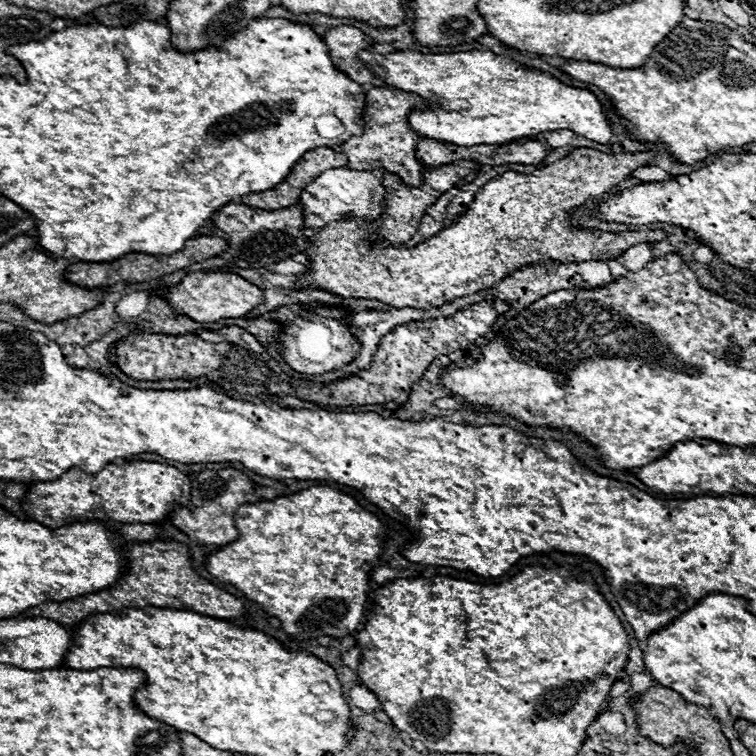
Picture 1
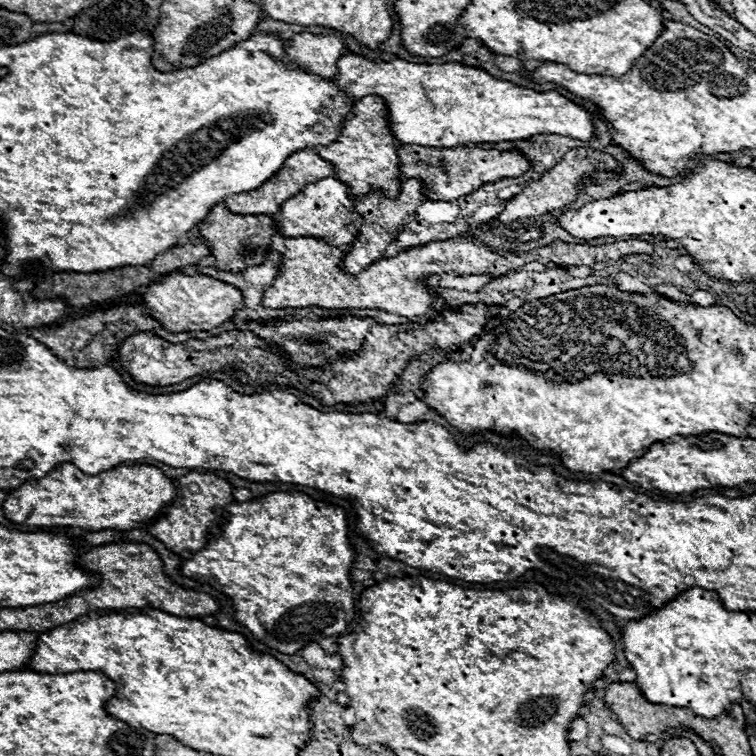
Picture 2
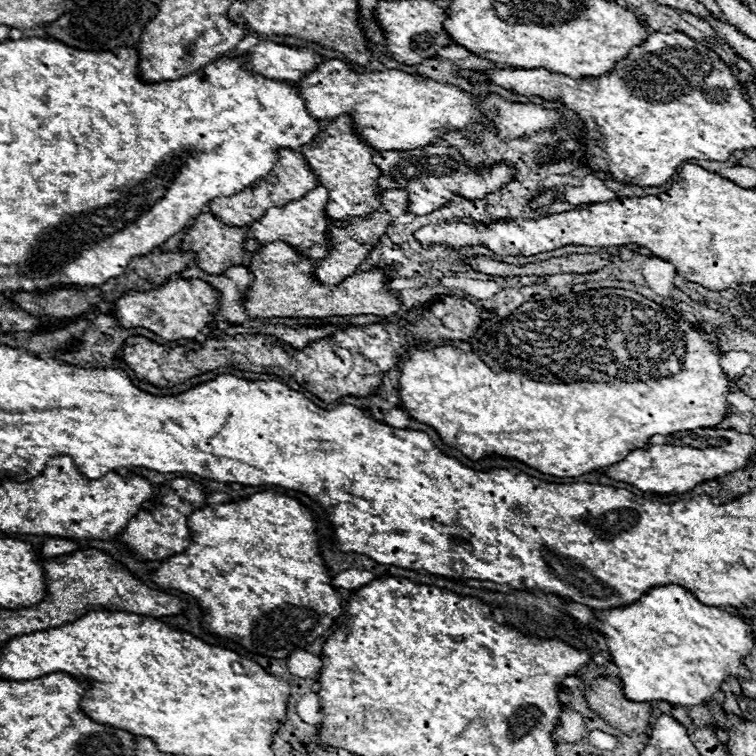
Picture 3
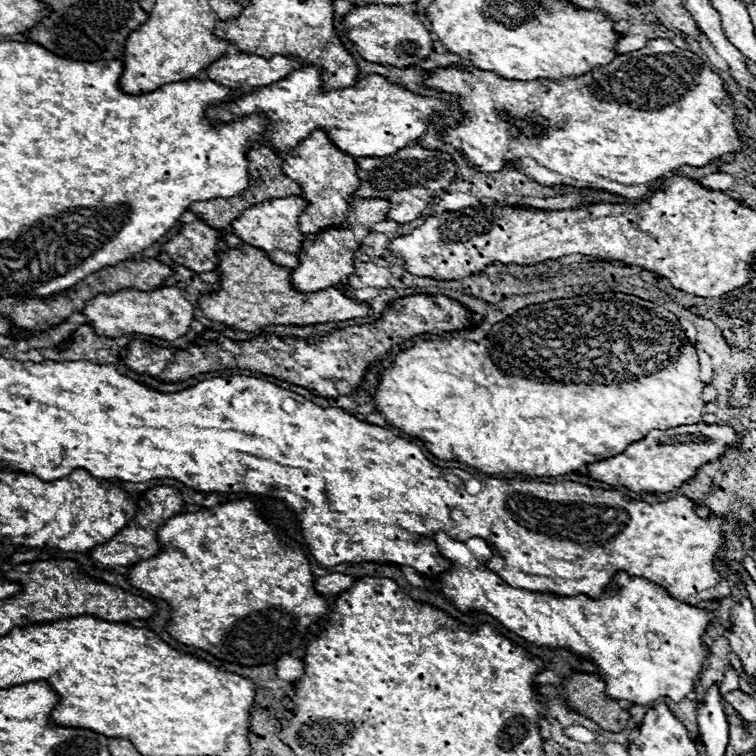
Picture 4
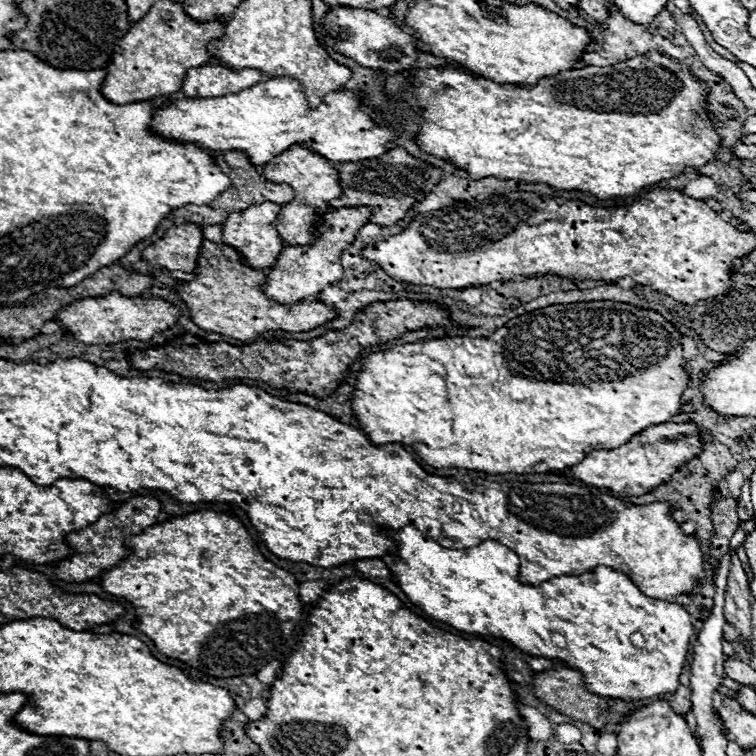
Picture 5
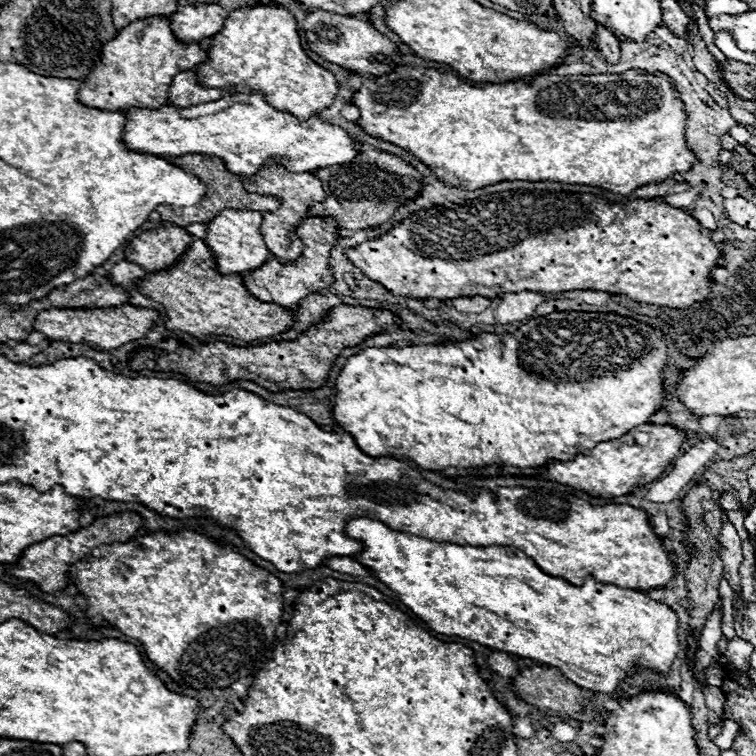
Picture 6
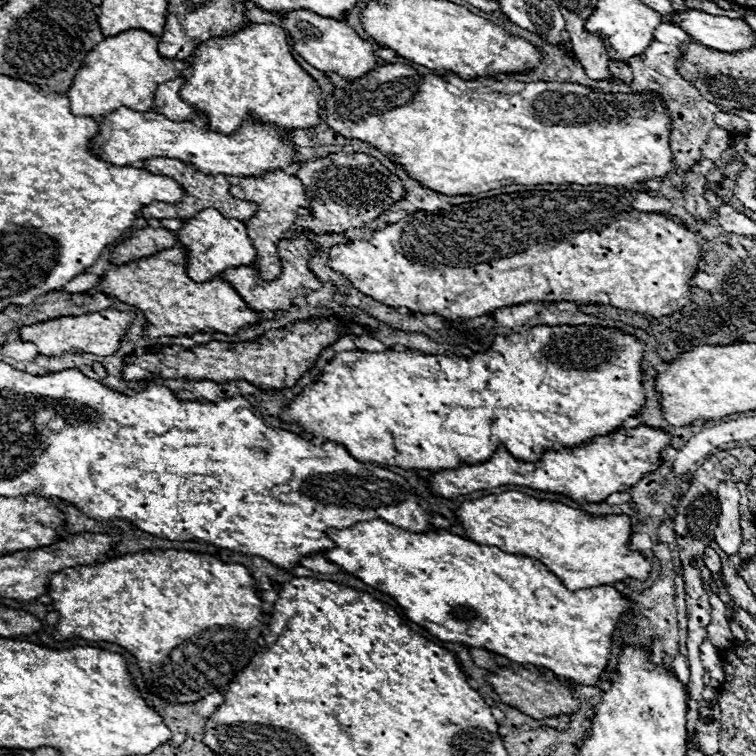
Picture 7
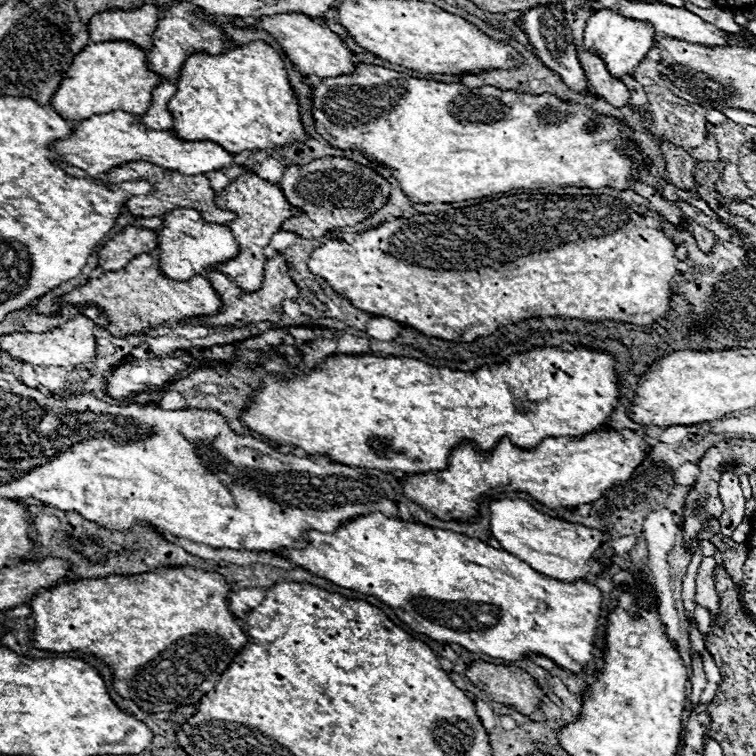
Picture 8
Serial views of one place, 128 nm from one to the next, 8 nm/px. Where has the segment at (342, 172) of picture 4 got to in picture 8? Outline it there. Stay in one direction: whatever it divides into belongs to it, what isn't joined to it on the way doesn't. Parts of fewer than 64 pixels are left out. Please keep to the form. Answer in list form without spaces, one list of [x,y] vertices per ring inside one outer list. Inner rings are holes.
[[[252,172],[232,180],[228,188],[224,188],[222,192],[216,194],[214,204],[218,208],[230,210],[230,212],[234,212],[238,216],[236,220],[232,220],[228,224],[228,228],[230,228],[234,240],[240,246],[240,252],[238,252],[236,258],[218,264],[214,270],[222,272],[230,280],[234,280],[234,284],[238,288],[242,288],[244,294],[252,294],[254,290],[260,288],[262,278],[264,278],[264,262],[266,262],[266,258],[262,254],[264,246],[268,244],[270,236],[280,230],[282,222],[288,220],[290,216],[298,214],[298,210],[292,204],[286,204],[286,198],[282,196],[282,190],[276,184],[268,184],[266,180],[262,180],[260,176],[256,176]]]

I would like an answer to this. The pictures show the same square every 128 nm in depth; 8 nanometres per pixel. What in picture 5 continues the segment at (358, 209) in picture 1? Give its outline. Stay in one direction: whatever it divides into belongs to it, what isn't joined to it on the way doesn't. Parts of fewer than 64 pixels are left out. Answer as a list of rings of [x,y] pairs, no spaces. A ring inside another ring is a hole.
[[[256,204],[254,208],[246,208],[242,212],[232,212],[224,222],[222,222],[222,244],[232,246],[240,252],[242,260],[256,270],[264,270],[274,266],[276,256],[284,248],[282,240],[276,234],[274,220],[278,216],[280,208],[276,204]]]

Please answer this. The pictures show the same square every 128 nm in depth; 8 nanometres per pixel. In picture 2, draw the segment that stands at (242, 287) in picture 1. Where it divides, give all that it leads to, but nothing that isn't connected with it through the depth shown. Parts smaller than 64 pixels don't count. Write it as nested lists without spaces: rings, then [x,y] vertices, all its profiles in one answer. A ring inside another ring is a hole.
[[[172,272],[164,276],[162,282],[152,284],[142,294],[142,312],[146,312],[156,322],[160,322],[162,328],[172,334],[210,330],[230,320],[240,308],[242,308],[242,294],[238,288],[202,274],[184,276]]]

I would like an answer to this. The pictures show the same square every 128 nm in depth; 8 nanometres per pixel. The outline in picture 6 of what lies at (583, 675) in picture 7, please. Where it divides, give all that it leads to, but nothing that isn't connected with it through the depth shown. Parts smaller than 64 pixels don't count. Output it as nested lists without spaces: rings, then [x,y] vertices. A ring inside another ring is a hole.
[[[366,518],[350,520],[344,532],[364,544],[364,550],[350,558],[364,564],[380,582],[394,590],[398,598],[434,632],[460,636],[506,654],[554,666],[580,688],[612,694],[618,688],[618,682],[628,676],[634,666],[668,674],[676,654],[680,652],[676,614],[666,604],[650,600],[646,594],[636,590],[598,584],[592,578],[586,578],[580,588],[572,586],[562,578],[542,572],[534,560],[510,546],[458,546],[434,542],[392,530],[378,520]]]

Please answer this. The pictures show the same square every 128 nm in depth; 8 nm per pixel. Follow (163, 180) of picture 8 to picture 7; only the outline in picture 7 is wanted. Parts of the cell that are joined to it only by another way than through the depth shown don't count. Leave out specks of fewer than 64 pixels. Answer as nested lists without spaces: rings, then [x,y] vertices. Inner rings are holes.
[[[150,158],[142,164],[144,170],[152,172],[152,174],[162,174],[162,176],[170,176],[174,178],[180,188],[182,188],[182,200],[176,204],[164,204],[164,202],[154,202],[154,204],[146,204],[142,208],[142,216],[144,218],[180,218],[180,220],[188,220],[192,218],[196,212],[204,210],[204,208],[216,208],[224,218],[236,218],[236,220],[246,220],[250,216],[254,216],[256,206],[250,202],[240,202],[234,200],[230,196],[230,184],[226,182],[224,176],[206,176],[202,172],[194,172],[190,168],[190,164],[182,164],[180,160],[172,160],[172,158]]]

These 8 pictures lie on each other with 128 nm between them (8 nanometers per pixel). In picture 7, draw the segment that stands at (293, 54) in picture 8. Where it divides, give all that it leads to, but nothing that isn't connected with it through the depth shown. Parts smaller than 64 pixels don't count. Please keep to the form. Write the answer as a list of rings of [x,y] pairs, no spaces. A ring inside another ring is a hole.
[[[292,10],[284,14],[282,28],[288,32],[294,52],[302,56],[308,64],[312,64],[316,70],[336,72],[344,78],[354,80],[358,76],[364,76],[376,64],[382,62],[380,58],[374,56],[376,46],[372,46],[370,42],[364,42],[350,26],[332,18],[322,18],[310,10]]]

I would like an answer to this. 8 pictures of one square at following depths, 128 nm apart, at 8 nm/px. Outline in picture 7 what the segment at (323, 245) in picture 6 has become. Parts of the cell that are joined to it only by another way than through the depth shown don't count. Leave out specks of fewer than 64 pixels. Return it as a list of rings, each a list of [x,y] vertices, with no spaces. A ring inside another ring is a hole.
[[[302,236],[298,240],[282,240],[278,244],[278,252],[280,252],[280,262],[282,262],[282,274],[272,282],[258,282],[256,276],[254,276],[254,270],[248,268],[248,266],[228,268],[220,274],[220,278],[224,278],[242,296],[242,300],[248,304],[248,308],[252,308],[254,312],[260,312],[260,314],[278,312],[278,310],[286,312],[286,310],[292,308],[294,298],[308,296],[310,292],[320,288],[320,280],[306,266],[308,256],[312,252],[312,244],[310,244],[308,238]]]

